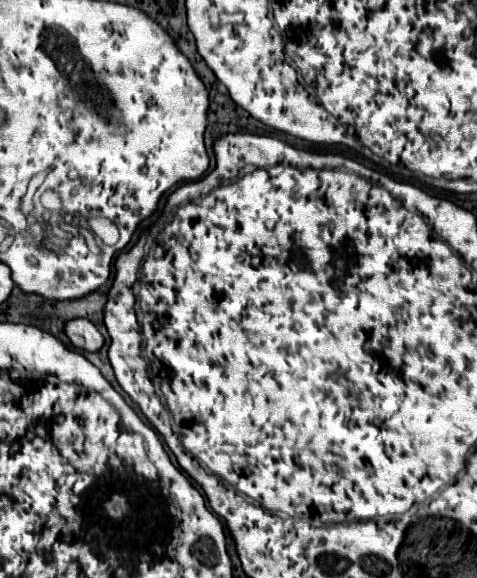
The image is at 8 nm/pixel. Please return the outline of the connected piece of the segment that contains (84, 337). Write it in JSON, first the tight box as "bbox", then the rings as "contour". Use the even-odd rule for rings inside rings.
{"bbox":[66,319,104,353],"contour":[[[74,319],[74,321],[68,321],[66,323],[66,335],[70,337],[72,345],[76,349],[82,349],[82,351],[90,351],[90,353],[96,353],[102,349],[104,345],[104,337],[102,333],[94,327],[92,321],[88,319]]]}

